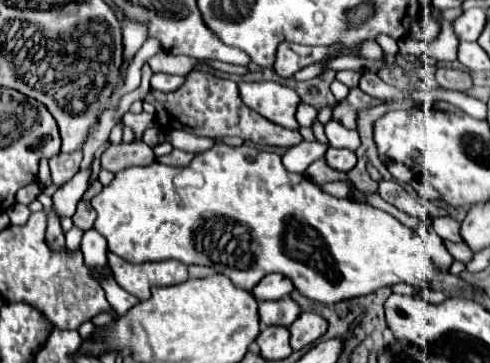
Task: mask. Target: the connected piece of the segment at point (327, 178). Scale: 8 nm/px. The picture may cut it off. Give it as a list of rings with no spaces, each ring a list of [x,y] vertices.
[[[316,160],[308,166],[306,176],[316,182],[316,184],[326,184],[326,182],[334,182],[334,180],[346,180],[344,172],[336,172],[332,170],[324,160]]]

